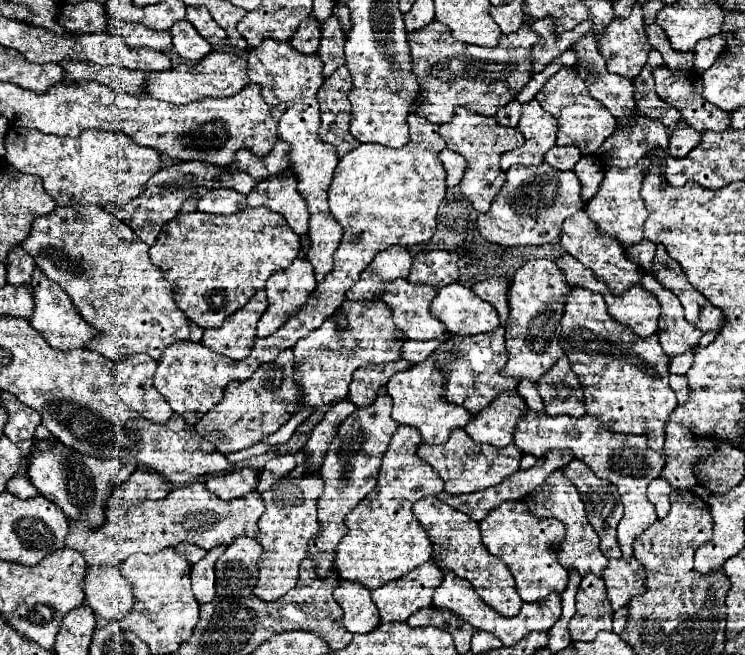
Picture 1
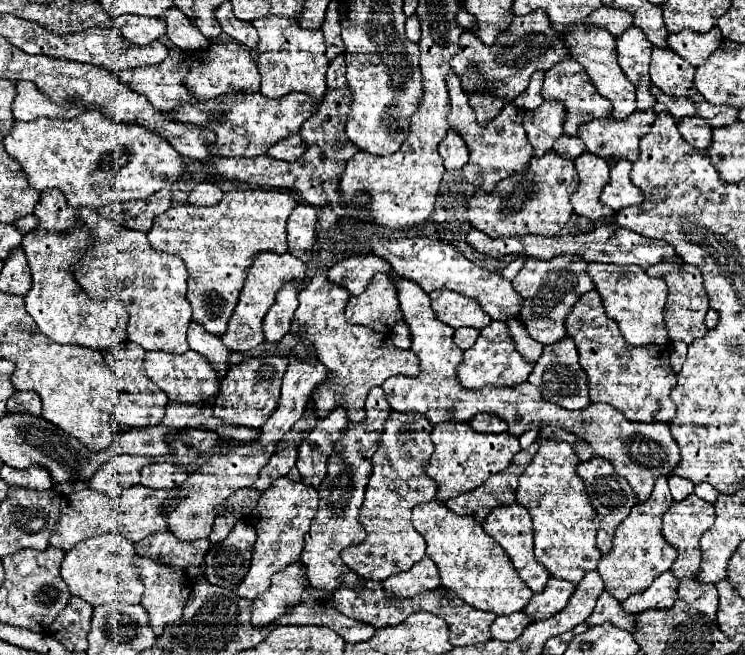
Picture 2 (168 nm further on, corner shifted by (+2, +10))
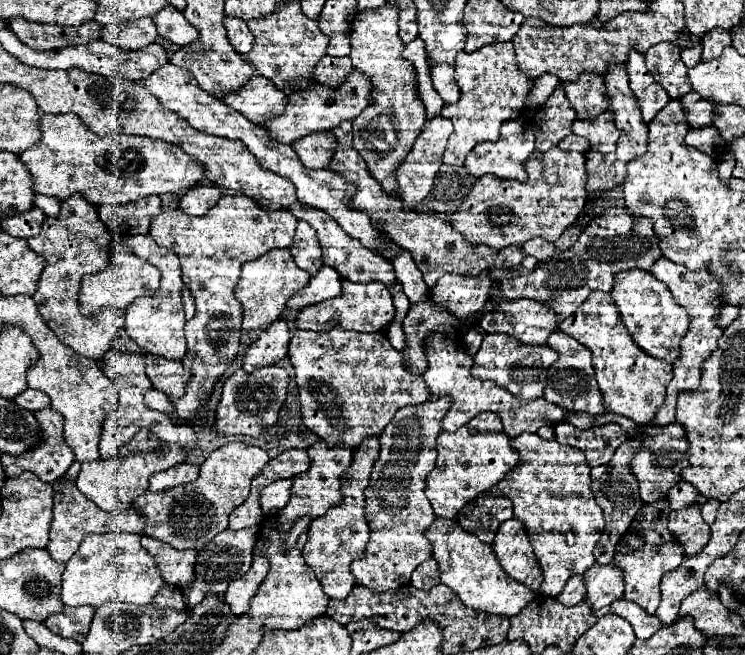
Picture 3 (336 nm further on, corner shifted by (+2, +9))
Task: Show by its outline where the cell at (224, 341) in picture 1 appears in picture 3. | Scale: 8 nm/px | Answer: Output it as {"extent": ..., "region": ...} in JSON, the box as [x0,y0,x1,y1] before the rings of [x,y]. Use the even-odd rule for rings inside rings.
{"extent":[236,249,310,335],"region":[[[272,249],[264,253],[262,257],[244,263],[242,275],[236,287],[236,297],[242,303],[244,309],[244,319],[242,319],[242,335],[250,335],[262,327],[268,327],[276,317],[282,315],[286,303],[292,299],[292,295],[300,289],[304,289],[310,281],[310,275],[300,269],[292,255],[290,249]]]}

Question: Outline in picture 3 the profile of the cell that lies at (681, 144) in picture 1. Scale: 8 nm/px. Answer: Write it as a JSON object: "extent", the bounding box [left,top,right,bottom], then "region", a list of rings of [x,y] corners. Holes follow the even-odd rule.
{"extent":[686,125,724,161],"region":[[[708,125],[708,127],[700,127],[700,129],[688,129],[686,135],[686,145],[694,145],[698,151],[712,155],[714,161],[720,159],[720,155],[724,153],[724,139],[720,135],[720,131],[716,131],[716,127]]]}

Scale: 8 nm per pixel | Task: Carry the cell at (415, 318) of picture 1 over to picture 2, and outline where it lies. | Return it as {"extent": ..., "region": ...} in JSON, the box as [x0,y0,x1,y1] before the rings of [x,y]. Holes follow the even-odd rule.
{"extent":[346,274,402,334],"region":[[[374,274],[360,296],[350,296],[346,306],[346,318],[352,324],[368,326],[376,332],[386,334],[396,322],[402,320],[396,288],[386,274]]]}

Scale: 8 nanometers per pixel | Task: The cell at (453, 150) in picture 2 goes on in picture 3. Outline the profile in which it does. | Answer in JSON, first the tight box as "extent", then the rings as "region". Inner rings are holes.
{"extent":[441,41,532,165],"region":[[[510,41],[506,43],[496,43],[480,47],[474,53],[466,53],[460,51],[460,55],[456,55],[456,63],[454,63],[454,71],[456,71],[456,81],[460,87],[461,98],[454,105],[446,105],[441,110],[443,117],[449,118],[452,121],[454,131],[448,139],[448,147],[444,151],[442,161],[446,165],[464,165],[466,155],[474,149],[476,143],[480,141],[496,141],[500,137],[500,125],[508,119],[516,119],[522,115],[524,111],[524,99],[528,95],[528,91],[532,89],[532,79],[528,79],[518,67],[516,67],[516,59],[514,59],[514,47]]]}

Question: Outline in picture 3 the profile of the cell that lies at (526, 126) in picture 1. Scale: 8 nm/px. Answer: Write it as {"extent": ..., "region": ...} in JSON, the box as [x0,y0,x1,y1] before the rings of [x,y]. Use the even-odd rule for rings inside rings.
{"extent":[536,87,576,151],"region":[[[558,87],[548,103],[544,107],[538,107],[538,131],[536,131],[536,149],[548,151],[550,147],[556,147],[560,139],[572,133],[572,121],[576,119],[576,113],[572,111],[564,89]]]}

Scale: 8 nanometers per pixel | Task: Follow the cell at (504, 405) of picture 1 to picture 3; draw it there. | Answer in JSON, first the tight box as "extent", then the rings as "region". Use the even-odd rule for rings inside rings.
{"extent":[468,413,502,431],"region":[[[478,413],[468,427],[472,427],[474,431],[502,431],[502,423],[500,417],[496,417],[496,413]]]}

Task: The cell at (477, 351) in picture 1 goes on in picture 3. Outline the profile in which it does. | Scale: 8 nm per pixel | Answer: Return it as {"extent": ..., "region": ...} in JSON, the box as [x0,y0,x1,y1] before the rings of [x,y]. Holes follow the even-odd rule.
{"extent":[472,333,556,399],"region":[[[488,333],[474,355],[472,377],[482,381],[494,381],[496,385],[508,389],[520,399],[534,399],[544,395],[544,379],[548,367],[556,361],[556,353],[546,345],[526,345],[506,333]]]}

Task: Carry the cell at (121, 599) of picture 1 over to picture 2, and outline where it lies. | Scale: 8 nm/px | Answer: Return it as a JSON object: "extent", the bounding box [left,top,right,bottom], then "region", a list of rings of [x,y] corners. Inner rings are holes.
{"extent":[62,534,144,606],"region":[[[104,534],[90,538],[86,542],[76,544],[62,562],[62,580],[66,582],[72,596],[80,596],[92,606],[100,606],[106,602],[126,602],[126,604],[140,604],[144,594],[144,584],[140,580],[140,572],[134,566],[136,558],[134,544],[116,534]]]}

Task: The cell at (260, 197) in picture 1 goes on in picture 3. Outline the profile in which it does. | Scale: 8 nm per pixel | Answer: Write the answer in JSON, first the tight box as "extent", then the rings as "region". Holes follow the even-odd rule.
{"extent":[292,221,322,275],"region":[[[298,221],[294,243],[296,245],[292,247],[292,257],[296,265],[310,275],[316,275],[316,271],[322,267],[322,251],[314,227],[310,227],[306,221]]]}

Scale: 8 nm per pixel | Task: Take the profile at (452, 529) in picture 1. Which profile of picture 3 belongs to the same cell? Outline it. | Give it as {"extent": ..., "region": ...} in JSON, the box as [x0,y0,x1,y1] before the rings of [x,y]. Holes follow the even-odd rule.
{"extent":[424,517,538,617],"region":[[[436,517],[432,525],[424,531],[424,537],[434,547],[432,557],[440,567],[442,583],[448,585],[468,607],[476,611],[492,613],[492,615],[512,617],[512,615],[518,615],[524,605],[528,605],[532,599],[538,597],[536,591],[508,577],[506,571],[502,571],[492,545],[482,543],[474,533],[462,529],[458,521]]]}

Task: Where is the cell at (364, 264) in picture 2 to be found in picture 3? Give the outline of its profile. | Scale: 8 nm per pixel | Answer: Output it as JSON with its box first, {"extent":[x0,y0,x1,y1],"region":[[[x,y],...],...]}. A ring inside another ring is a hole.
{"extent":[290,265,342,307],"region":[[[324,265],[308,283],[308,287],[304,287],[304,291],[298,291],[294,297],[292,297],[292,303],[290,307],[306,307],[306,305],[316,305],[320,301],[326,301],[326,299],[334,299],[334,297],[340,297],[342,295],[342,275]]]}

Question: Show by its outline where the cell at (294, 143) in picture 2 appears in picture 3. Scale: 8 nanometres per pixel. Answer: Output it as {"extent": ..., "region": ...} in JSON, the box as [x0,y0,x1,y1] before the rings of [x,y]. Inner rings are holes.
{"extent":[292,133,336,169],"region":[[[312,133],[306,135],[304,139],[296,139],[296,143],[292,143],[292,149],[300,157],[304,167],[324,169],[332,159],[336,141],[328,133]]]}

